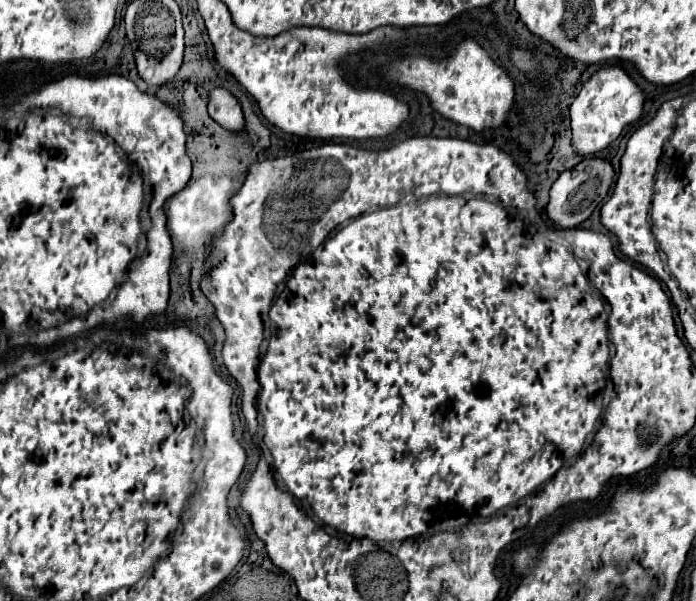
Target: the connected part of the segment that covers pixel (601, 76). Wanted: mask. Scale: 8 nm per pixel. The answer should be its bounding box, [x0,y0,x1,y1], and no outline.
[571,67,643,155]

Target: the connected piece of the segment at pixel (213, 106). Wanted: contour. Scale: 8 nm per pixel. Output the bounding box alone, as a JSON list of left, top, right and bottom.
[207,87,243,131]

